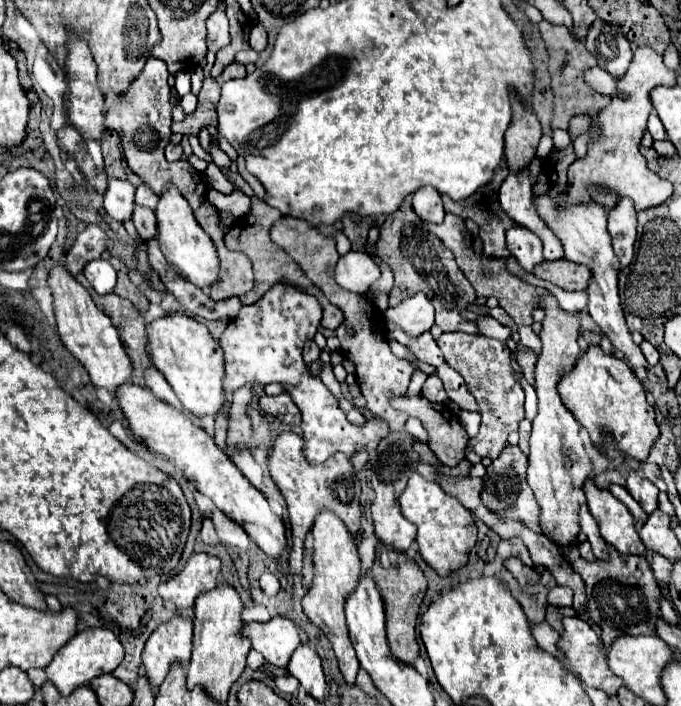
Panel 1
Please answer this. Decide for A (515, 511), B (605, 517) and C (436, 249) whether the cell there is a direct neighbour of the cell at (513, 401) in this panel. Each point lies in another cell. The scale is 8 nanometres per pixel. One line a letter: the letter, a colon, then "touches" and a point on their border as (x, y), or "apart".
A: touches (500, 452)
B: apart
C: touches (462, 331)

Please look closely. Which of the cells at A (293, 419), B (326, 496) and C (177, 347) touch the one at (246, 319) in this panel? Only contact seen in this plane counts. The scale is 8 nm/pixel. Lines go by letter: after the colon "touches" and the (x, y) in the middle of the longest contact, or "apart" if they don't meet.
A: touches (296, 405)
B: touches (324, 460)
C: touches (224, 367)

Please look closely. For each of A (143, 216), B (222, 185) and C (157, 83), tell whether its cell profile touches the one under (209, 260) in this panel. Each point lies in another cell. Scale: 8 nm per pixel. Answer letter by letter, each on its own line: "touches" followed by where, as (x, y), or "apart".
A: touches (156, 222)
B: apart
C: touches (180, 193)

